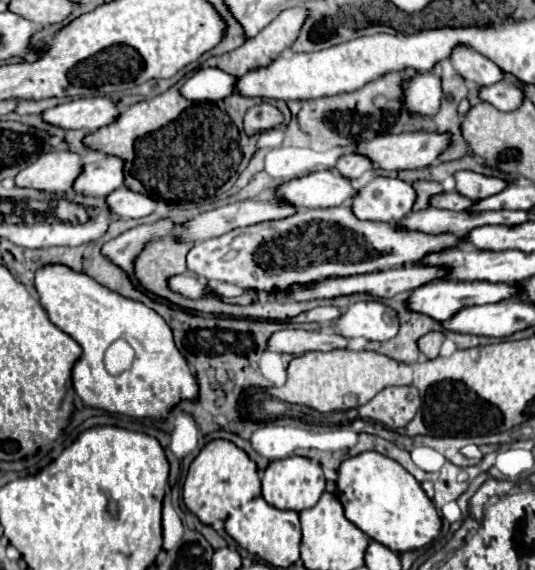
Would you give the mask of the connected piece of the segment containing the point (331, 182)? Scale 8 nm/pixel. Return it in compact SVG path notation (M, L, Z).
M324 170L282 184L276 196L298 208L334 208L356 196L356 192L352 180L344 180L336 170Z

